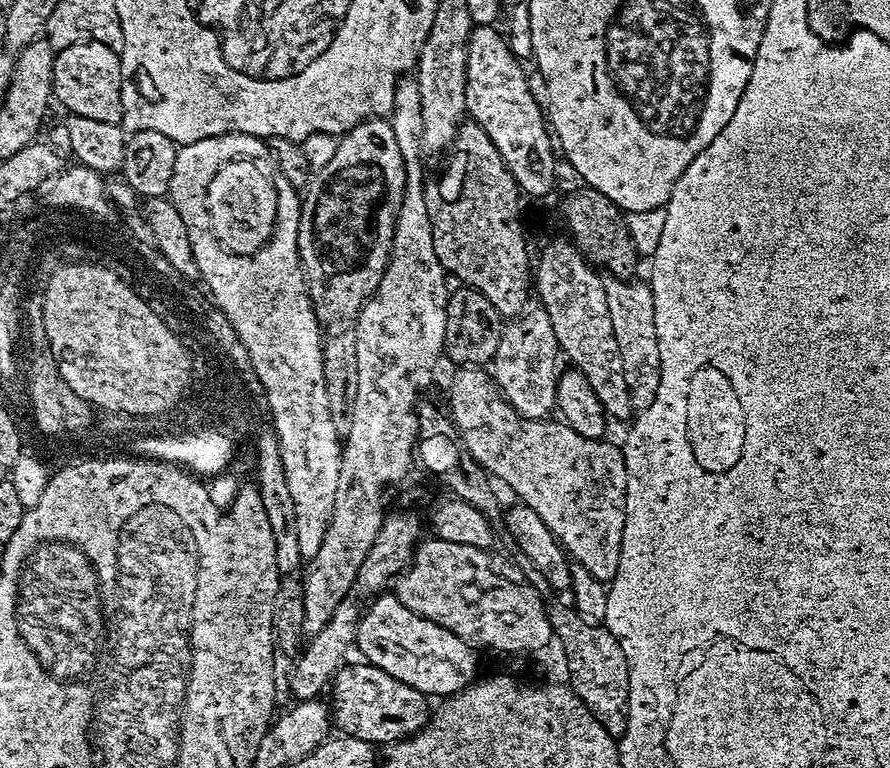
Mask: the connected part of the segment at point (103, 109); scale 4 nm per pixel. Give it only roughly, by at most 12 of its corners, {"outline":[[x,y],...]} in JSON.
{"outline":[[81,38],[55,53],[52,95],[120,124],[120,53]]}

